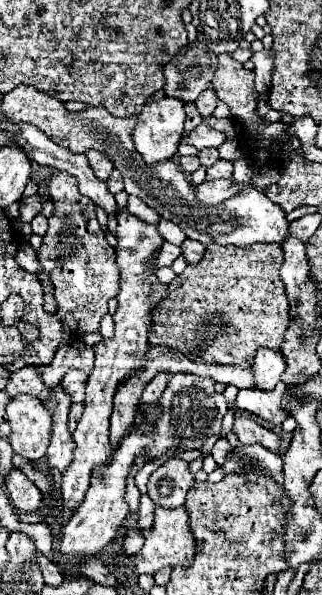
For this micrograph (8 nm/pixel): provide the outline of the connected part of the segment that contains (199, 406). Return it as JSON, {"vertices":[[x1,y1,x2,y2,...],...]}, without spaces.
{"vertices":[[173,374,171,380,169,380,169,384,167,384,167,388,165,388,165,392,163,392,163,396,161,396,159,406,161,406,161,416,155,420,155,430,153,432,143,432,141,428,133,428,131,434,127,434,121,440,119,448,111,454,109,464,99,466,93,472,93,482,91,482,89,490,85,492,85,500,73,512,73,516,69,518,69,522,63,526,63,536,61,536,61,554,63,554,63,560,83,560,83,558,95,556,95,554,99,554,105,548,105,544,109,544,115,538,117,528,123,524,125,516,129,514,129,506,125,502,125,486,127,486,127,476,131,474,131,466,135,466,135,460,139,456,145,456,145,462,151,462,151,460,163,458,165,454,169,458,177,458,177,452,199,450,201,442,205,438,219,436,219,432,221,432,221,420,223,420,225,412,229,410,227,400,223,398,223,394,215,392,213,382,209,378,201,378,201,376,195,376,195,374]]}

